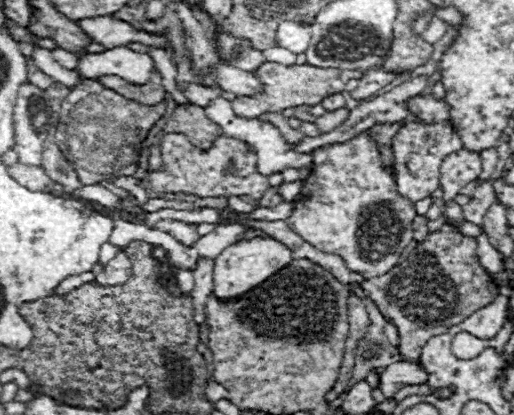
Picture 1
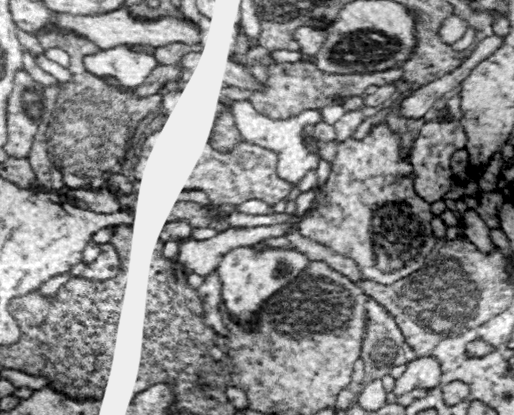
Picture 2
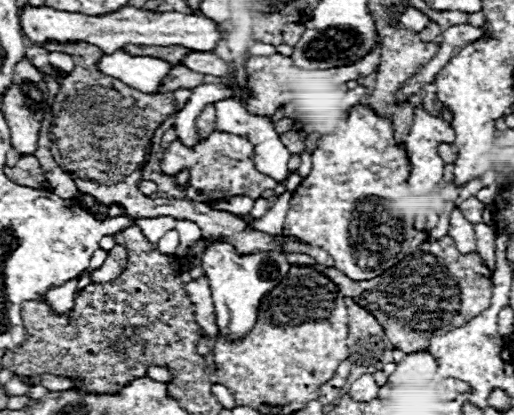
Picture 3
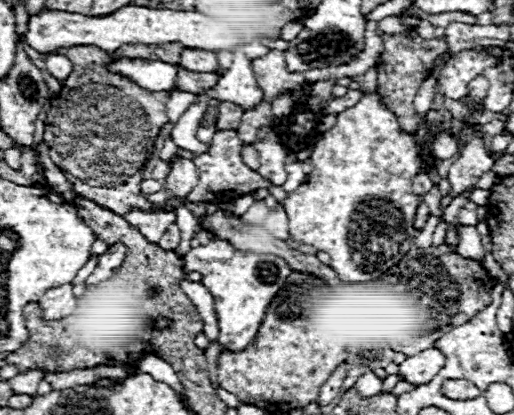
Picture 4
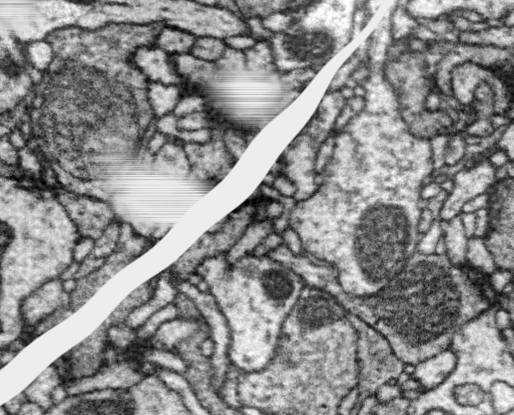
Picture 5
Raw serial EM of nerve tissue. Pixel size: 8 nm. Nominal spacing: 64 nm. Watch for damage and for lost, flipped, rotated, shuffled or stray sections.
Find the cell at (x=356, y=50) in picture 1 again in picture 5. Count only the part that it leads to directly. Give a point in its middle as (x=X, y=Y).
(x=323, y=35)

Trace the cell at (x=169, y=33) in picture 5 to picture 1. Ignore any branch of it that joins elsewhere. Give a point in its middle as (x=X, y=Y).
(x=228, y=76)

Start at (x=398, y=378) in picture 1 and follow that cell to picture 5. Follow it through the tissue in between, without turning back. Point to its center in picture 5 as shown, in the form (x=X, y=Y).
(x=430, y=373)

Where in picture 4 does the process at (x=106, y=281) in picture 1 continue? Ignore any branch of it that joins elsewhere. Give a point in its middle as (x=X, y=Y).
(x=108, y=263)

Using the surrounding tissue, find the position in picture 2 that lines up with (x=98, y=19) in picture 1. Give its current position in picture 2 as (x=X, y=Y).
(x=95, y=18)

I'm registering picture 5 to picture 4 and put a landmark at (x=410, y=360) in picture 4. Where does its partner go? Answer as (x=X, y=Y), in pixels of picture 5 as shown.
(x=418, y=368)

